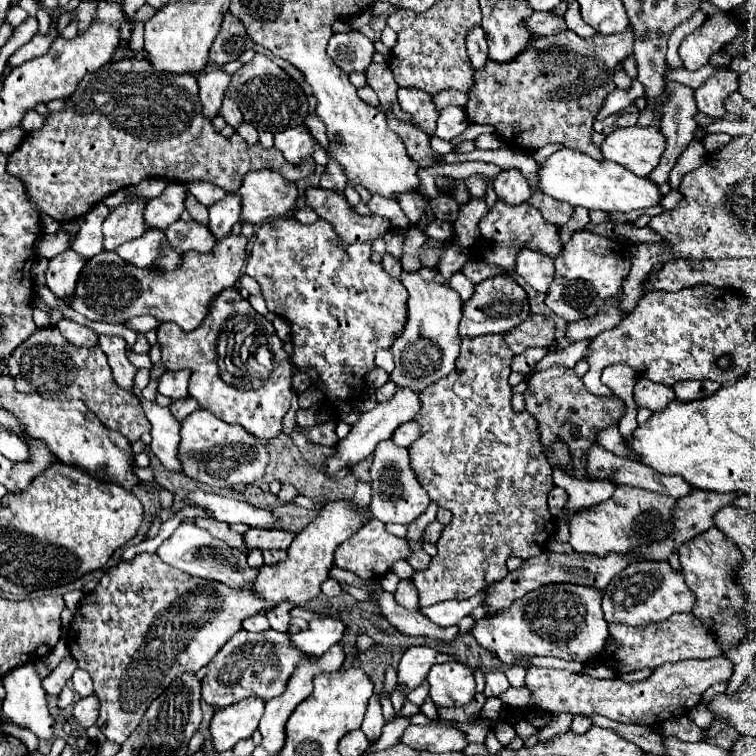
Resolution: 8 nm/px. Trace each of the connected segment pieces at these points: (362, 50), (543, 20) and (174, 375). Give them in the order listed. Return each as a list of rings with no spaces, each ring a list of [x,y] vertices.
[[[360,31],[336,33],[330,37],[328,43],[328,55],[346,73],[366,71],[372,63],[374,51],[374,43]]]
[[[536,11],[536,13],[532,15],[532,19],[528,21],[528,25],[530,25],[532,31],[536,31],[538,35],[552,35],[552,33],[558,33],[558,31],[568,29],[564,17],[554,15],[552,11],[544,11],[544,13],[538,13],[538,11]]]
[[[166,371],[160,377],[158,391],[166,395],[170,401],[188,397],[188,371]]]

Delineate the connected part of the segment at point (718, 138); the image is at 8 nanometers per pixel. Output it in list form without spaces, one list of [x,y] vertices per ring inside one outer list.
[[[708,133],[708,135],[702,139],[702,145],[704,145],[704,149],[706,149],[708,153],[712,153],[712,151],[724,147],[730,139],[732,139],[732,137],[726,135],[726,133]]]

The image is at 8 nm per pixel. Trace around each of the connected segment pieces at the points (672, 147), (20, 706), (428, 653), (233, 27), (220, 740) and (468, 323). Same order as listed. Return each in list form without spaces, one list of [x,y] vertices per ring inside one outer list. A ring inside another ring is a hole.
[[[666,81],[666,89],[670,91],[670,101],[664,105],[664,119],[660,123],[664,135],[668,137],[668,147],[656,167],[652,171],[650,179],[654,179],[656,185],[662,185],[668,181],[668,175],[680,157],[680,153],[688,147],[688,143],[694,139],[696,121],[694,115],[698,113],[694,91],[680,83]]]
[[[32,663],[12,669],[2,679],[6,689],[6,699],[2,703],[2,713],[8,721],[18,727],[30,729],[38,739],[52,739],[54,717],[46,705],[46,691]]]
[[[408,647],[400,659],[400,665],[398,665],[396,689],[390,695],[394,709],[396,711],[402,709],[406,695],[424,681],[424,675],[430,671],[432,665],[448,663],[448,661],[454,661],[454,657],[438,653],[430,647]]]
[[[226,13],[222,21],[222,29],[210,47],[210,61],[230,63],[230,61],[236,61],[244,51],[252,47],[254,47],[254,41],[248,37],[242,21],[232,13]]]
[[[248,697],[240,703],[234,703],[212,717],[210,735],[216,751],[228,751],[238,741],[250,739],[258,729],[258,723],[264,713],[264,699]]]
[[[498,275],[492,279],[486,279],[474,287],[474,295],[470,301],[464,303],[464,317],[460,321],[460,335],[462,337],[478,337],[488,333],[506,333],[526,321],[530,315],[530,303],[526,291],[510,277],[510,275]],[[510,287],[510,293],[504,293],[504,289]]]

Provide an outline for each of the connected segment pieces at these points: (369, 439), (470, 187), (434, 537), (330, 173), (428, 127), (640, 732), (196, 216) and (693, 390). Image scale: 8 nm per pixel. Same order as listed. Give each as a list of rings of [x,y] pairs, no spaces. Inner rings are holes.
[[[398,387],[394,397],[384,401],[384,403],[378,403],[374,409],[370,411],[364,411],[360,413],[360,419],[352,425],[352,431],[348,433],[346,439],[338,441],[336,445],[336,453],[332,457],[326,459],[324,463],[324,471],[326,473],[338,473],[340,469],[348,469],[356,463],[360,463],[362,459],[366,459],[368,455],[372,455],[372,451],[376,449],[376,445],[380,441],[386,441],[392,437],[392,433],[402,425],[402,423],[408,423],[414,419],[414,415],[420,411],[420,395],[408,387]]]
[[[472,175],[464,181],[466,191],[470,199],[486,199],[486,189],[494,181],[494,177],[484,177],[484,175]]]
[[[438,521],[430,523],[430,525],[426,527],[426,531],[424,531],[424,541],[436,543],[436,541],[438,541],[438,537],[440,537],[440,533],[442,533],[442,529],[444,529],[444,525],[442,525],[442,523],[438,523]]]
[[[330,159],[328,161],[328,167],[326,167],[326,171],[324,171],[324,175],[322,175],[322,189],[328,189],[328,191],[334,191],[334,193],[338,193],[338,195],[344,195],[344,173],[340,171],[340,167],[338,167],[338,163],[334,161],[334,159]]]
[[[400,87],[398,89],[398,103],[400,107],[414,117],[414,123],[424,131],[432,133],[436,129],[436,107],[432,103],[432,97],[420,89],[414,87]]]
[[[590,717],[590,721],[594,725],[600,725],[600,727],[606,727],[606,729],[612,729],[616,731],[620,737],[636,743],[638,747],[642,747],[642,751],[656,751],[660,755],[666,755],[664,747],[662,747],[662,739],[650,729],[650,727],[640,727],[640,725],[634,725],[634,723],[616,723],[612,719],[606,719],[606,717]]]
[[[192,193],[186,195],[184,205],[186,205],[186,211],[192,215],[194,221],[208,225],[208,209],[206,209],[206,207],[204,207],[204,205],[202,205],[202,203],[192,195]]]
[[[680,381],[674,385],[678,401],[696,401],[708,397],[720,389],[718,383],[712,381]]]

